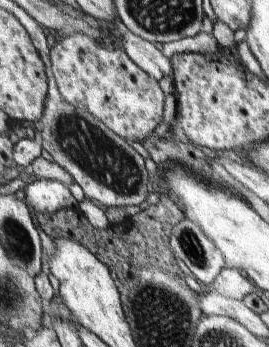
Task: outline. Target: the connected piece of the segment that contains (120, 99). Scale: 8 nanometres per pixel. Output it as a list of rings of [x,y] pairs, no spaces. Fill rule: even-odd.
[[[86,34],[57,35],[48,56],[54,82],[62,98],[68,104],[85,109],[102,120],[102,124],[118,136],[130,140],[130,144],[144,142],[162,122],[162,108],[166,98],[158,80],[136,66],[121,45],[105,48],[92,42],[92,38],[88,38]]]

